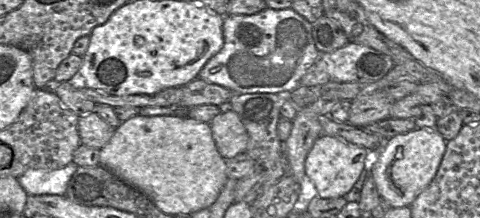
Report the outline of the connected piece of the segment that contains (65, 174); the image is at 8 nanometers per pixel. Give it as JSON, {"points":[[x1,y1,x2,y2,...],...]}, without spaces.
{"points":[[70,162,60,169,28,170,18,177,17,180,28,196,64,196,69,181,77,169,78,166,74,162]]}

